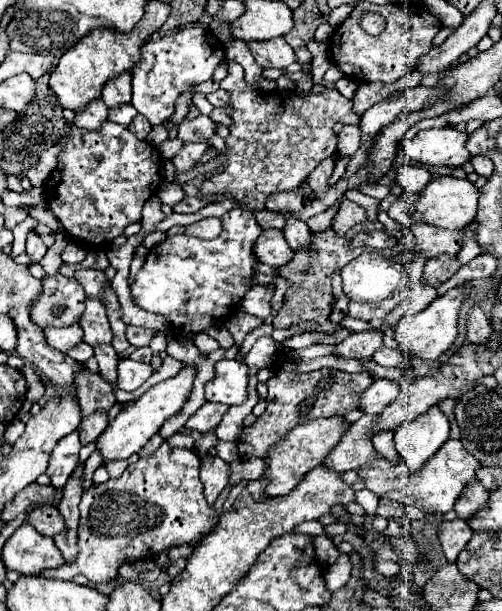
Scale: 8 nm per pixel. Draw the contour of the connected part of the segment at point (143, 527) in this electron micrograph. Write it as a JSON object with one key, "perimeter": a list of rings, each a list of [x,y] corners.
{"perimeter":[[[163,442],[157,448],[157,452],[153,452],[151,456],[139,458],[135,464],[129,464],[119,478],[109,478],[103,484],[91,484],[91,488],[85,490],[79,504],[81,520],[79,520],[77,560],[81,560],[81,566],[77,562],[63,564],[59,568],[59,576],[63,580],[71,580],[77,574],[85,574],[87,580],[93,584],[107,584],[111,580],[117,580],[119,566],[129,560],[149,560],[151,552],[153,558],[157,558],[165,550],[183,544],[193,544],[197,548],[201,540],[209,536],[221,522],[221,514],[217,514],[215,508],[209,506],[203,494],[203,484],[199,480],[199,466],[201,466],[199,456],[193,450],[171,448],[167,442]]]}

